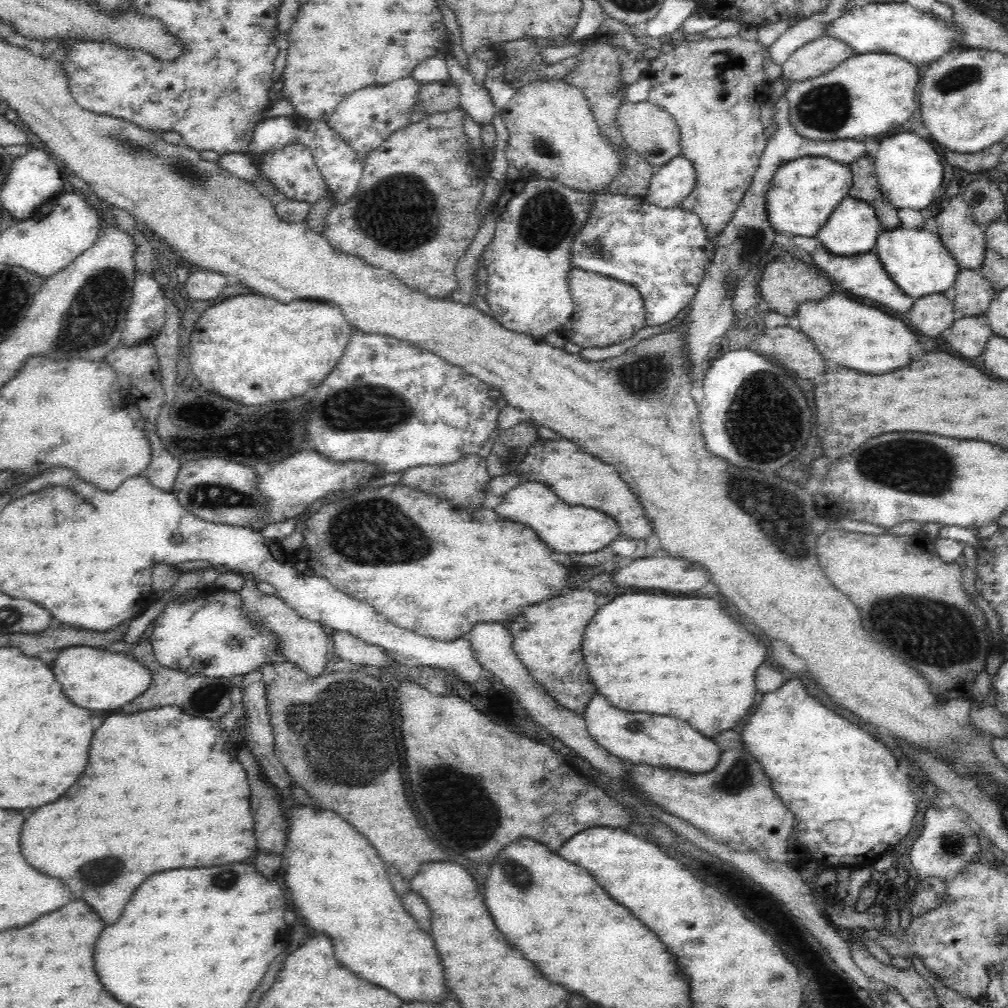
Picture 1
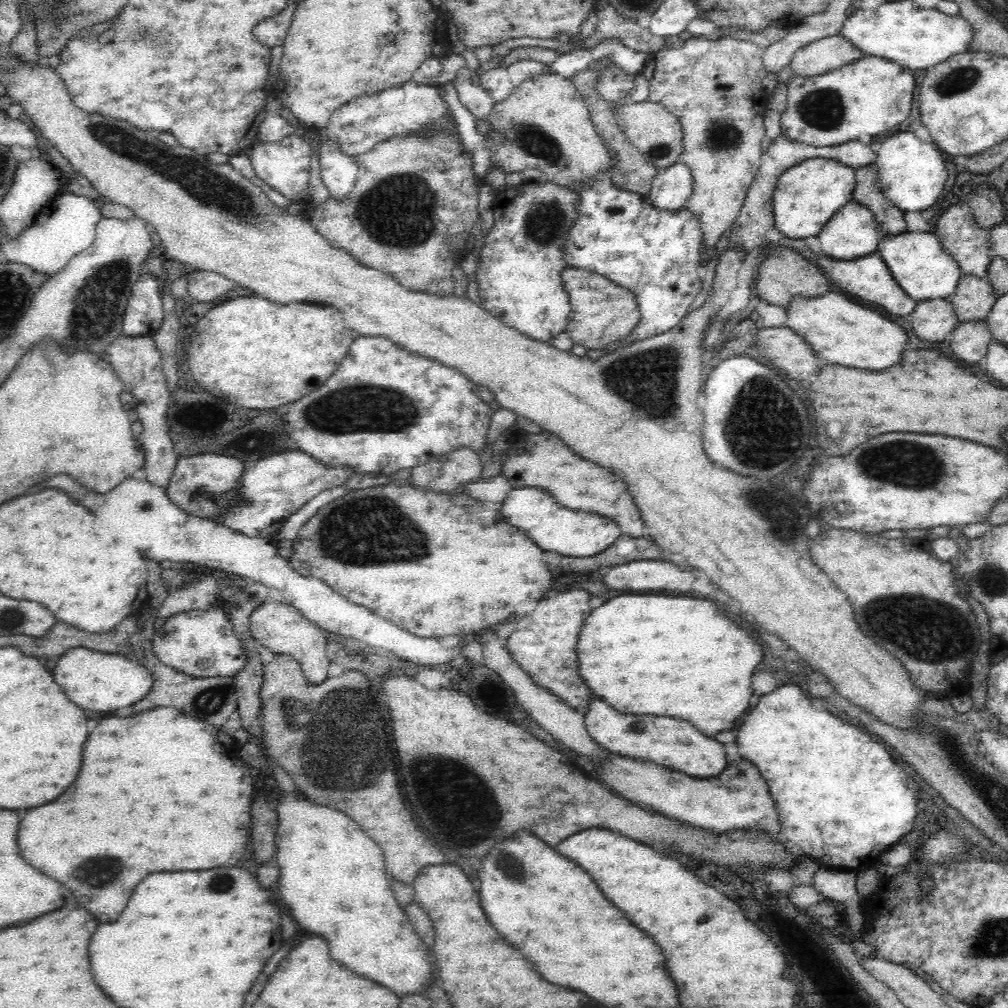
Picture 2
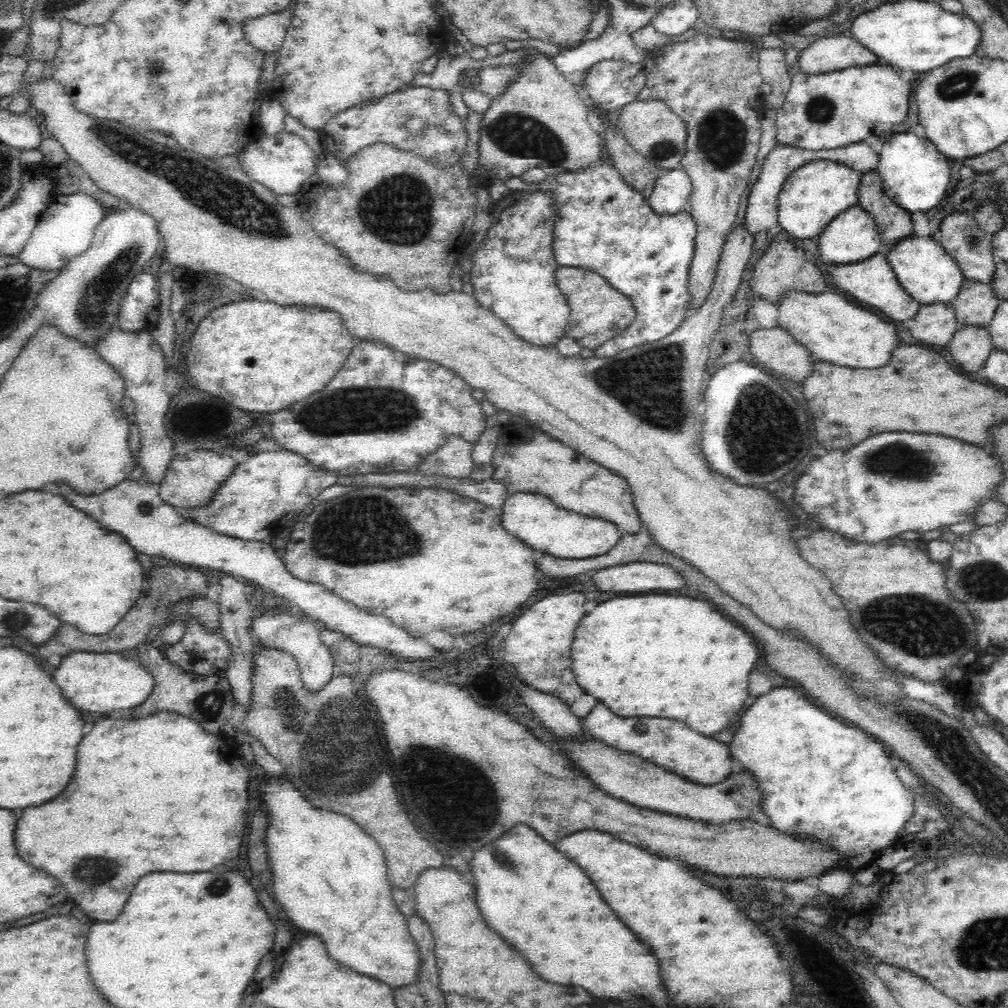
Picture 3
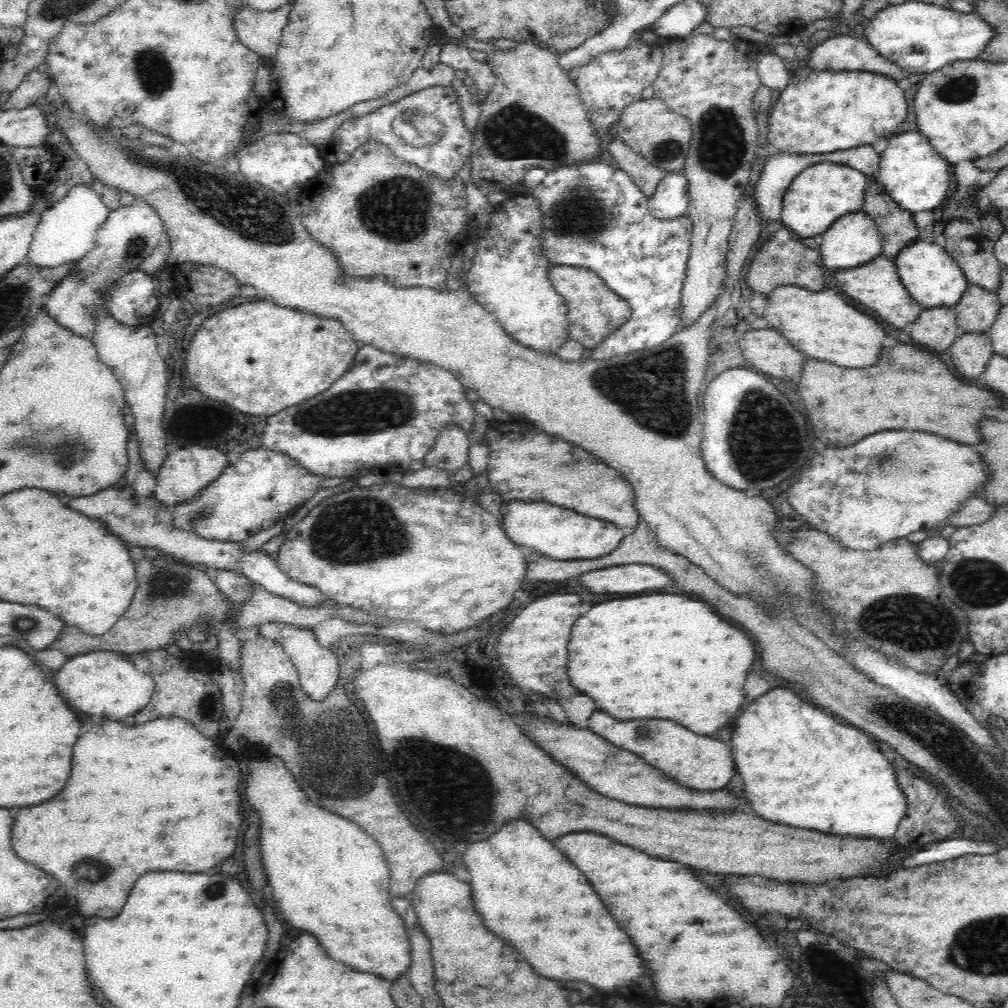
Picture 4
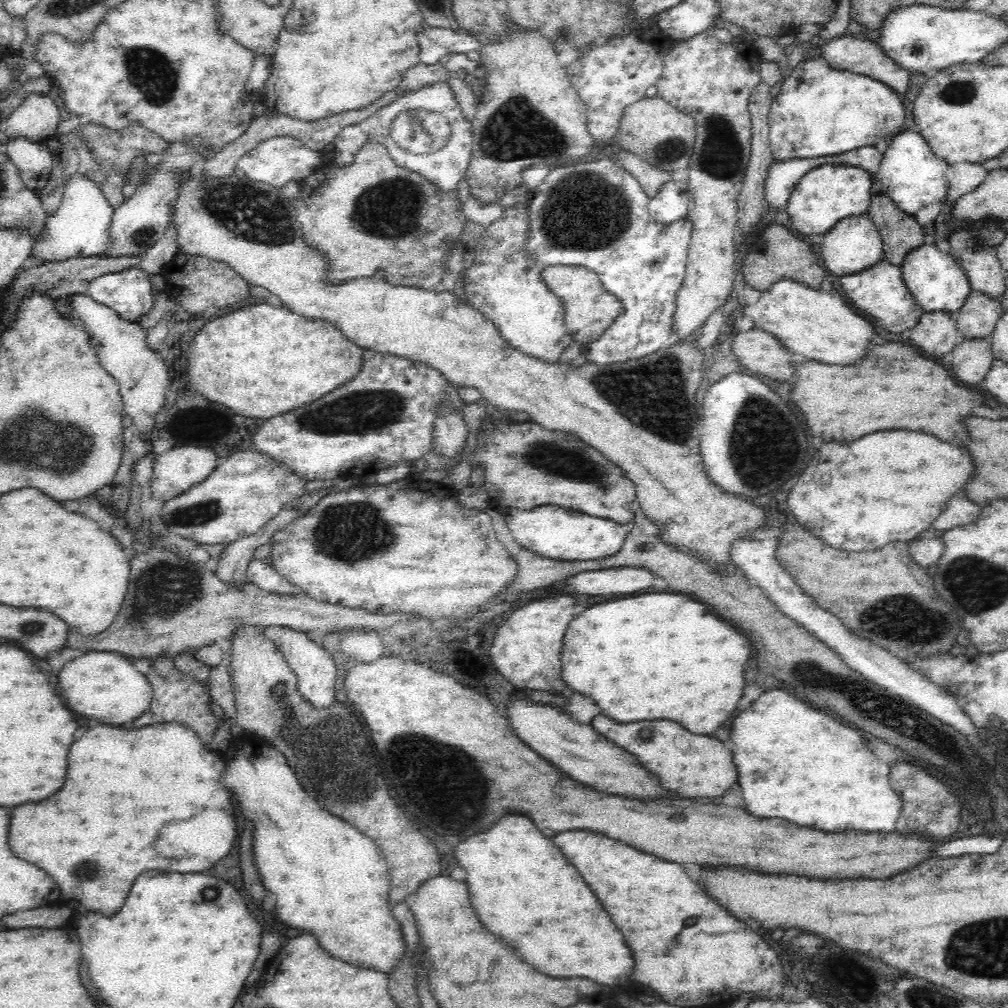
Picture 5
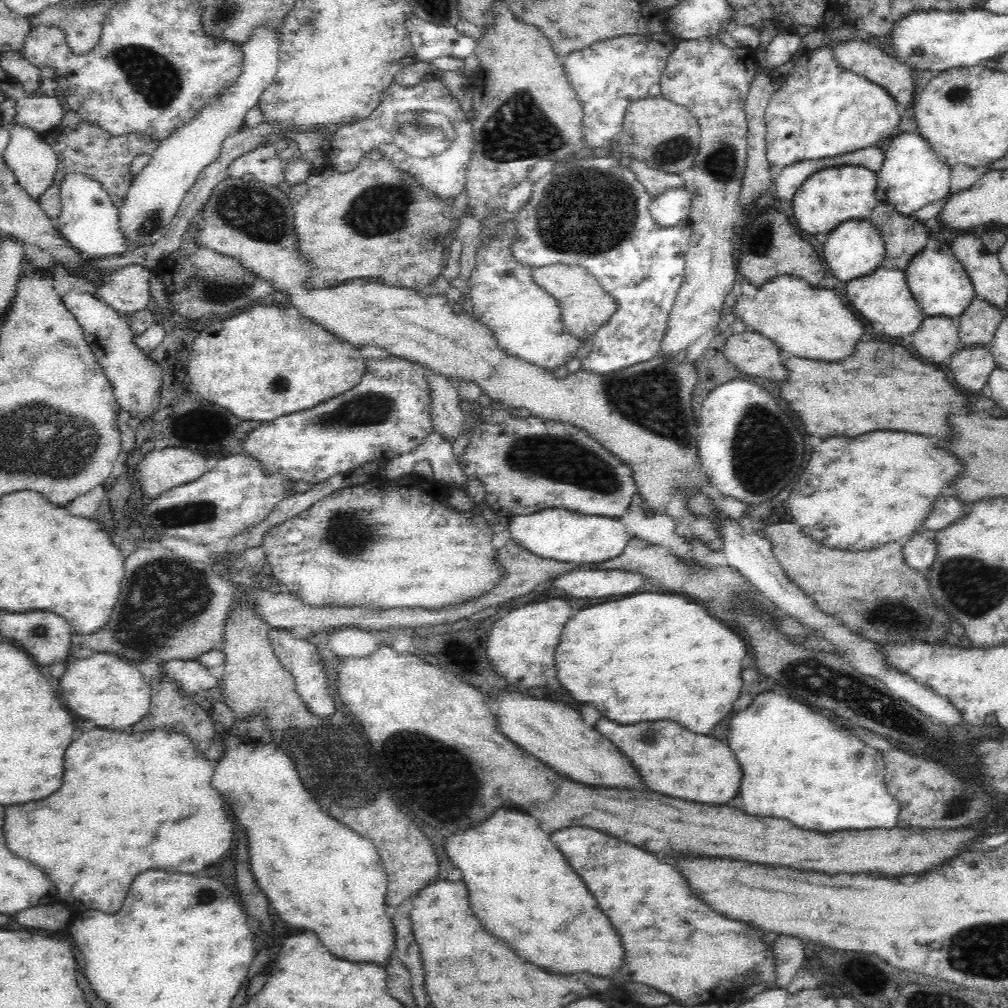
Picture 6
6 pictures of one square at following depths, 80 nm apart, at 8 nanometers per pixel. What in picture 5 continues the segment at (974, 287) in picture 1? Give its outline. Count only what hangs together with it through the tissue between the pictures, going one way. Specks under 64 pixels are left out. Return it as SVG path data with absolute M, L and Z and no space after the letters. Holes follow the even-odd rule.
M971 290L957 316L960 341L987 339L1003 313L1000 301Z

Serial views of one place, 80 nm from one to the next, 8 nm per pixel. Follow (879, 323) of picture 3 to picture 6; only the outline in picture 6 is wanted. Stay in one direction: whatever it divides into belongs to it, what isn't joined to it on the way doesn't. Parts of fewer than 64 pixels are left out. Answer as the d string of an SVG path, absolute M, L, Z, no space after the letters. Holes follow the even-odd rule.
M784 273L768 279L758 287L755 297L740 294L734 300L732 314L746 324L746 330L758 332L774 342L784 356L804 356L810 360L840 360L852 344L864 335L864 326L850 308L840 304L834 290L820 290L807 280Z

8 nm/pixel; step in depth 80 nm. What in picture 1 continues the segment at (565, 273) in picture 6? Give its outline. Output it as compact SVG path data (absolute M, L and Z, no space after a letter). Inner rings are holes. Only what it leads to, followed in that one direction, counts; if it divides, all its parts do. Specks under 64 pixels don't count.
M572 268L567 285L574 303L570 320L560 329L580 349L602 348L619 344L643 328L644 307L640 293L630 284L621 283L597 272Z

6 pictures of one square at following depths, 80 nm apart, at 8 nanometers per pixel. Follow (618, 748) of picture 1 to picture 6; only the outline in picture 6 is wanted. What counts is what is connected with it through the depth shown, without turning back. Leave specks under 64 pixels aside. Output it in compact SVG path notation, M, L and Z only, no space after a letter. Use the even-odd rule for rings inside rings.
M602 718L596 724L596 730L624 752L632 768L638 772L642 784L652 792L688 802L720 806L730 804L740 792L742 768L734 752L716 738L694 734L672 720L618 726Z

